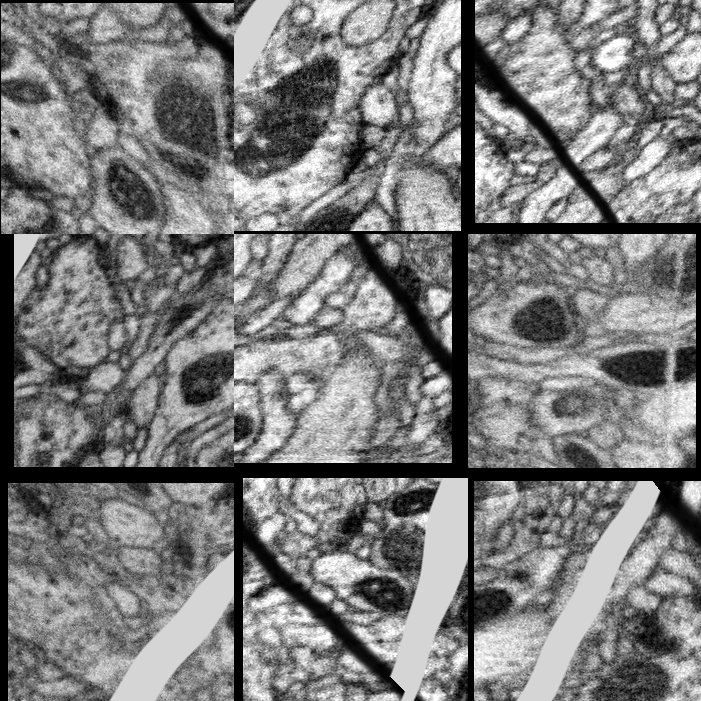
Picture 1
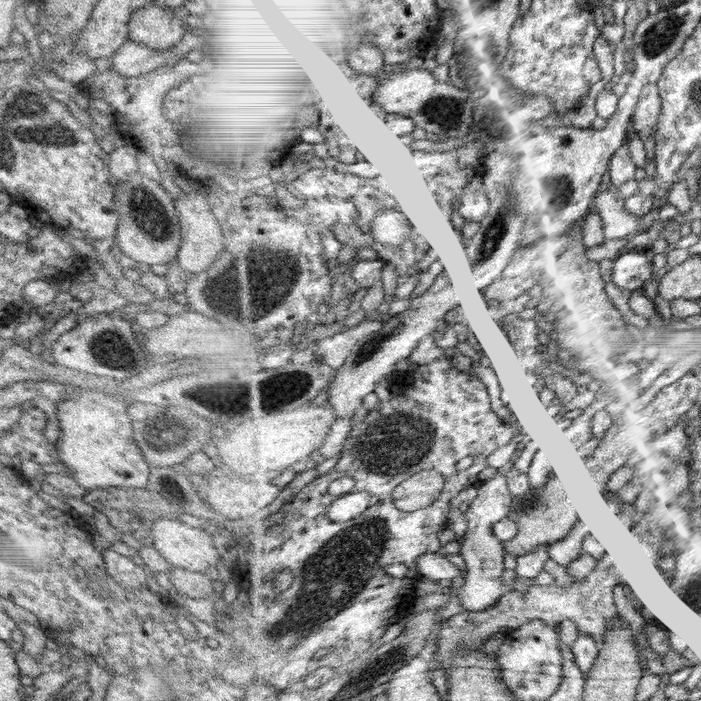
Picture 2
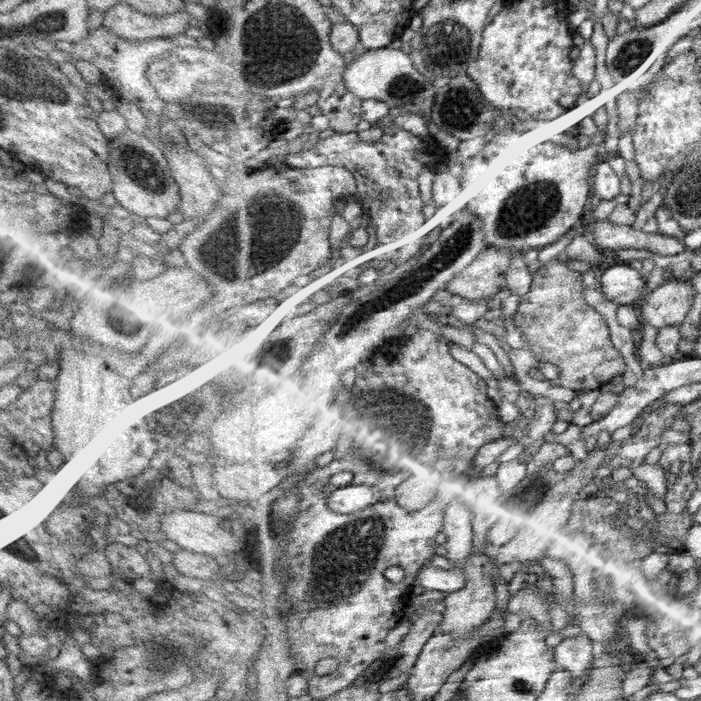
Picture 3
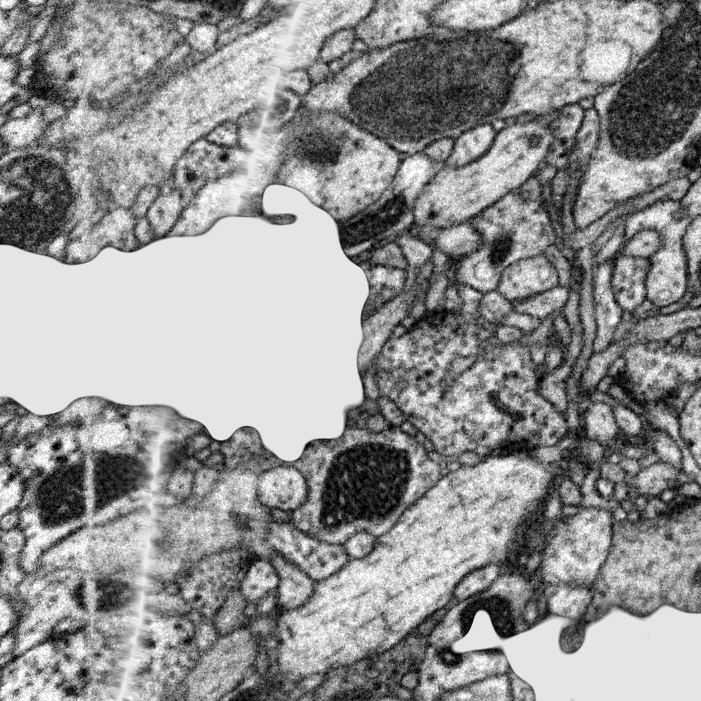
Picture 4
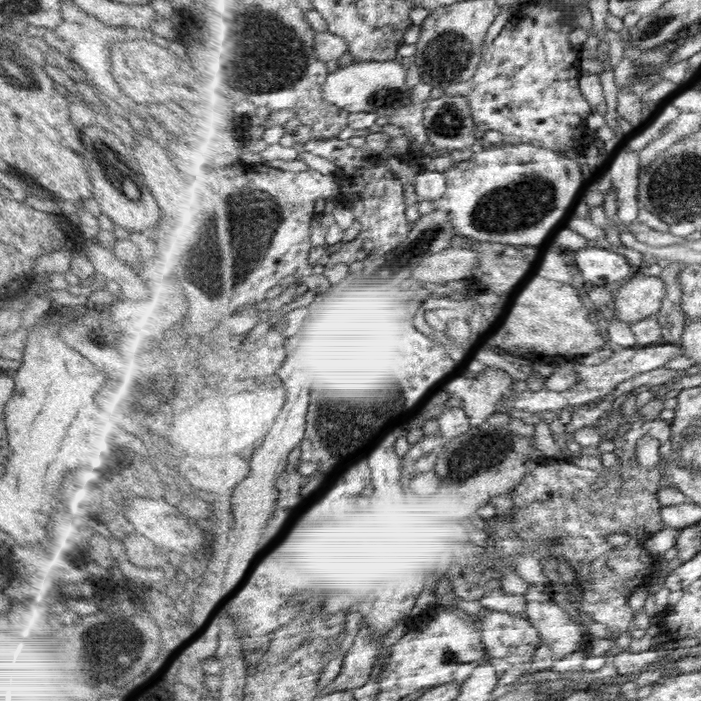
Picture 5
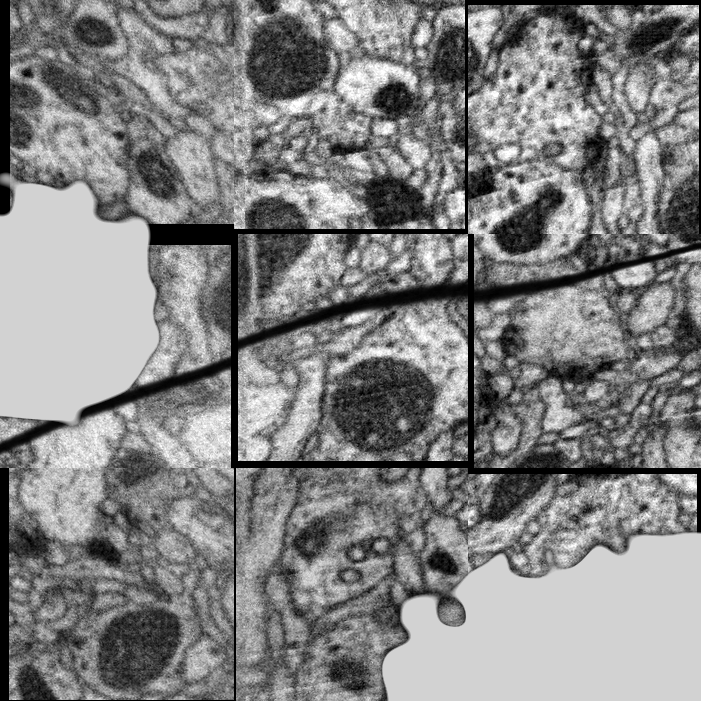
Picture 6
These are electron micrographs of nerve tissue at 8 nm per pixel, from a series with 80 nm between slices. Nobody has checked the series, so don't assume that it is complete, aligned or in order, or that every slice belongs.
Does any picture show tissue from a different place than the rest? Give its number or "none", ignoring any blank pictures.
4

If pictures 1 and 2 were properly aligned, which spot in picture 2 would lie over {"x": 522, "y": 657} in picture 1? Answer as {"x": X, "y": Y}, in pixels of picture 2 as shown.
{"x": 318, "y": 435}

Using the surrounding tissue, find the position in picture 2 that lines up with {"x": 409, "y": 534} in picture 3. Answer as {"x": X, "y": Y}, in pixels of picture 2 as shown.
{"x": 409, "y": 532}

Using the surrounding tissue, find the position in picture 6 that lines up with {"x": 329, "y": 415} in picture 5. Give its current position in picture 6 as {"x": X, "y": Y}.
{"x": 349, "y": 403}

